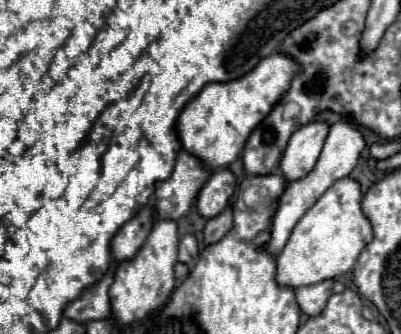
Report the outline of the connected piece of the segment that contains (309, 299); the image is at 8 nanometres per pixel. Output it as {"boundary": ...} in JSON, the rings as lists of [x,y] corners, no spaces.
{"boundary":[[[324,280],[312,286],[300,286],[296,290],[296,300],[306,316],[316,316],[324,310],[330,294],[332,294],[334,280]]]}

